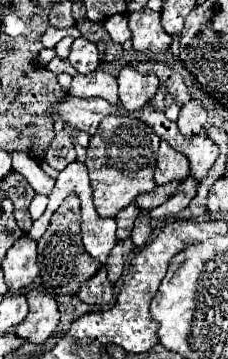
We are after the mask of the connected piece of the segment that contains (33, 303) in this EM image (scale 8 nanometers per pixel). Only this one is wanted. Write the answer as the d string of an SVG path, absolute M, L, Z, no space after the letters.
M28 291L26 299L30 305L30 313L16 327L16 335L30 343L44 343L58 325L58 303L56 299L40 291Z

